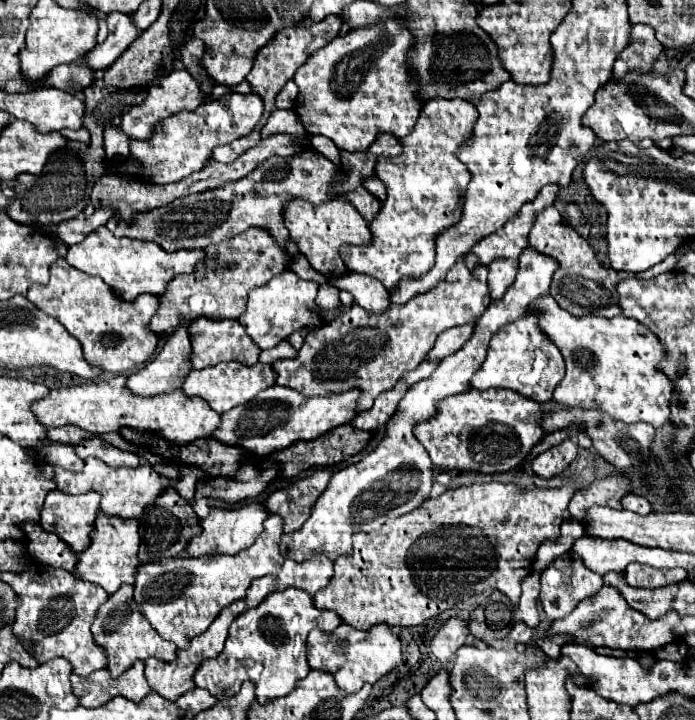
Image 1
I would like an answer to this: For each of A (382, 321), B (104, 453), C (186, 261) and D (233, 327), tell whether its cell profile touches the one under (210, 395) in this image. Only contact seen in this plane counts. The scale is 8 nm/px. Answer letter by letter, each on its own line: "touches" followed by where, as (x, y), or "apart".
A: touches (274, 373)
B: apart
C: apart
D: touches (226, 361)

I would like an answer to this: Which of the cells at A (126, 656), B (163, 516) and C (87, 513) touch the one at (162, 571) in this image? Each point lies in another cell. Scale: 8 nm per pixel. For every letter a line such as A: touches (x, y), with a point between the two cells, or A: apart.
A: touches (149, 621)
B: touches (160, 558)
C: apart

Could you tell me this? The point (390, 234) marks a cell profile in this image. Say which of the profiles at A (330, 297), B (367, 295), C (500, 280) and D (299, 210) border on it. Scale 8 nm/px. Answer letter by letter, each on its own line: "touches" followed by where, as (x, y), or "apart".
A: apart
B: touches (372, 277)
C: apart
D: touches (354, 244)

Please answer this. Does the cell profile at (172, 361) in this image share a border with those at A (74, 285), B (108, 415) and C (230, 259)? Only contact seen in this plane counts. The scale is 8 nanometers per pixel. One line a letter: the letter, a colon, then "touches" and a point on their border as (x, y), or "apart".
A: touches (144, 364)
B: touches (145, 396)
C: touches (176, 328)

